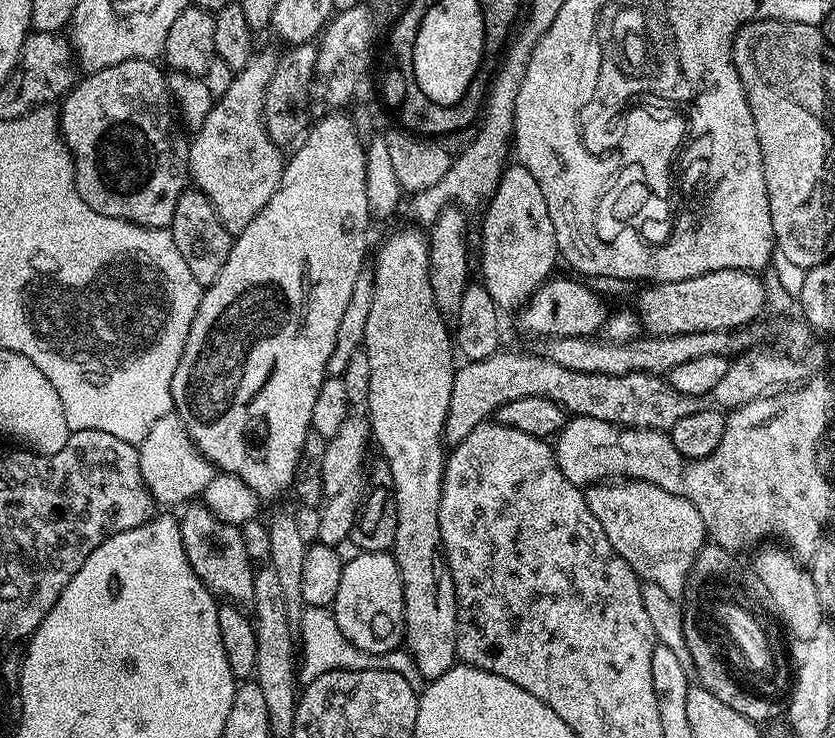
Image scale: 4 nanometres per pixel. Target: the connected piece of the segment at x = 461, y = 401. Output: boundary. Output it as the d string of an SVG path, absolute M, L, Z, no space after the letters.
M502 350L490 358L467 361L453 373L450 404L447 406L447 420L444 423L445 439L449 445L460 444L461 440L489 419L497 408L524 397L543 398L561 404L572 416L589 416L602 418L611 424L621 424L623 428L658 428L670 430L674 422L686 418L686 414L694 414L702 407L701 397L682 394L670 386L663 375L651 372L631 372L630 374L586 374L578 370L566 370L566 366L558 366L558 362L550 362L545 356L535 353L518 354Z

